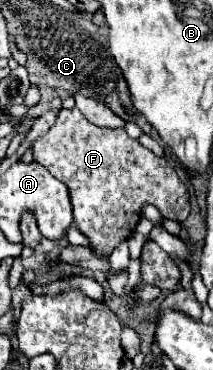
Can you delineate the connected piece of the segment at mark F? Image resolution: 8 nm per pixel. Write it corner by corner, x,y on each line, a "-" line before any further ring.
63,108
49,132
33,142
33,160
45,166
57,180
67,184
75,226
87,236
89,248
97,256
109,256
119,242
127,240
135,232
141,208
147,204
159,208
165,218
177,218
177,222
183,222
189,216
187,188
163,158
141,146
139,140
129,138
123,128
101,128
91,124
77,108

